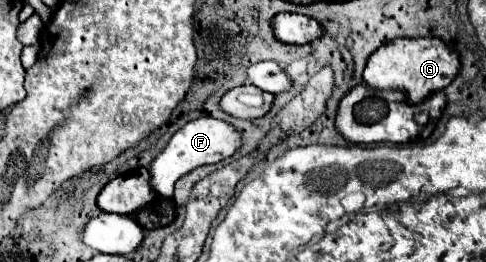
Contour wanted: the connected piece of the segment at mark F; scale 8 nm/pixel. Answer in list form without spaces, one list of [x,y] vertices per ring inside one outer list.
[[[197,118],[189,124],[185,124],[179,132],[173,134],[173,138],[169,140],[169,144],[165,146],[165,150],[151,162],[149,172],[151,172],[151,180],[153,180],[153,188],[169,198],[173,194],[173,184],[187,172],[205,166],[205,164],[217,164],[229,156],[233,156],[239,148],[241,148],[241,134],[237,132],[235,126],[231,126],[225,120],[217,120],[217,118]]]

